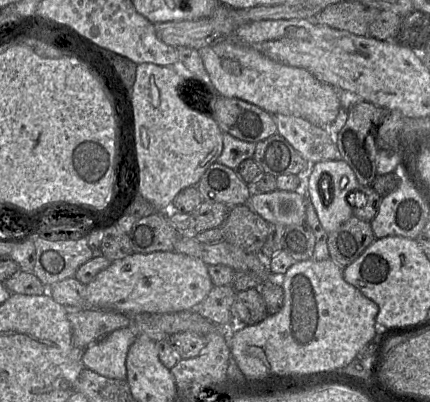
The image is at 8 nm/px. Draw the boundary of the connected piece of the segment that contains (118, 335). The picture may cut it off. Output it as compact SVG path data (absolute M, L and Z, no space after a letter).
M132 326L113 331L85 349L84 367L110 379L126 380L126 358L136 338Z

